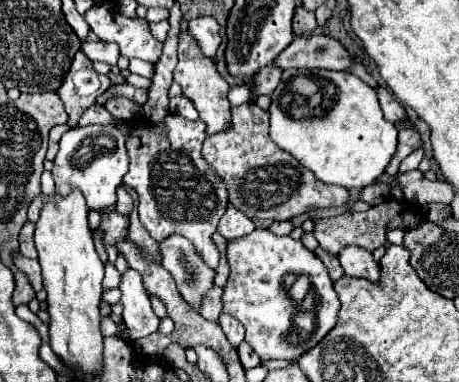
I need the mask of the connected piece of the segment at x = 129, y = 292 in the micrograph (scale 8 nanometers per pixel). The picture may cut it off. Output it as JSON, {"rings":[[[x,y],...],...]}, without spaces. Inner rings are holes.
{"rings":[[[127,269],[121,277],[119,289],[123,291],[123,321],[131,337],[141,339],[155,333],[159,327],[159,317],[151,309],[149,295],[143,287],[143,281],[139,279],[139,273]]]}

